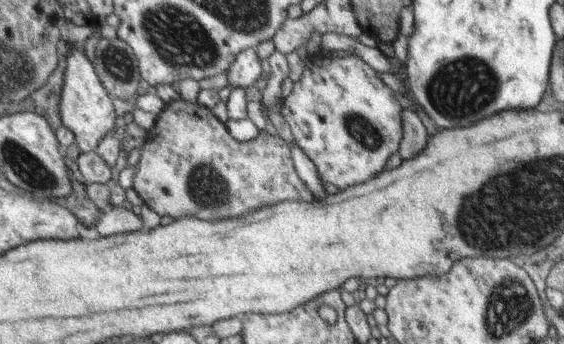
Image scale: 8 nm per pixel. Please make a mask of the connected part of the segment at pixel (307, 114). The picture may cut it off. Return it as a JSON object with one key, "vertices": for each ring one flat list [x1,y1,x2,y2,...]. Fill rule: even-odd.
{"vertices":[[313,55,308,56,305,64,307,68,302,81,293,84,293,90,283,98,280,110,290,126,295,144,313,163,322,182,333,184,339,190,377,176,387,158,397,150,402,135,401,108,393,100,389,88,380,81,377,72,353,56]]}

